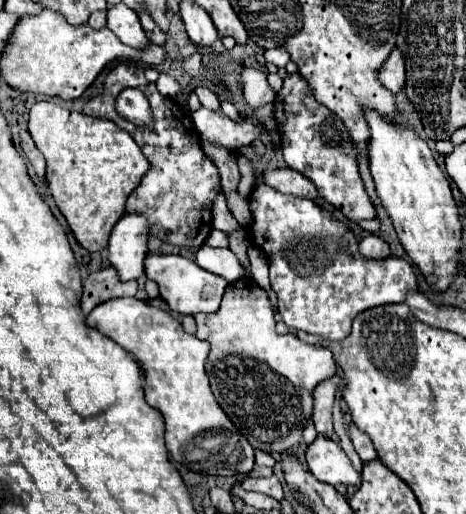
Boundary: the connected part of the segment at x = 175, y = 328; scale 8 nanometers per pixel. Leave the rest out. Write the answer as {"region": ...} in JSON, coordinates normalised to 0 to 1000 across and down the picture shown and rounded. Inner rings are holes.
{"region":[[[258,578],[210,593],[185,617],[185,628],[245,660],[300,706],[313,737],[313,780],[352,807],[356,870],[378,901],[391,901],[416,920],[476,928],[519,928],[541,916],[545,877],[519,874],[519,846],[455,768],[451,737],[438,722],[451,687],[442,663],[399,648],[365,609],[292,578]]]}

